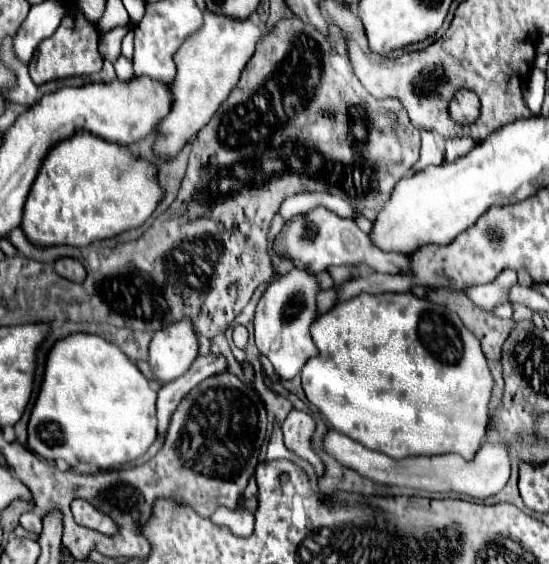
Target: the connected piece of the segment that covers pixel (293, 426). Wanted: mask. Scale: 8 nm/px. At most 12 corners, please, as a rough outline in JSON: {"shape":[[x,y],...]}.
{"shape":[[301,410],[283,422],[287,450],[309,460],[317,476],[323,460],[311,446],[315,420]]}

